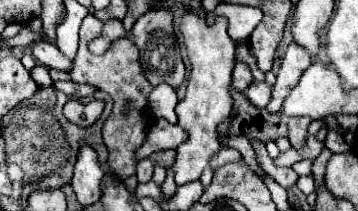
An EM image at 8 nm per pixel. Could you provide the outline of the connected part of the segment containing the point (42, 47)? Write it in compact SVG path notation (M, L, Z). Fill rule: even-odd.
M36 40L30 44L30 50L32 50L32 56L40 64L44 64L46 68L58 68L58 70L70 70L72 68L72 62L50 42Z

